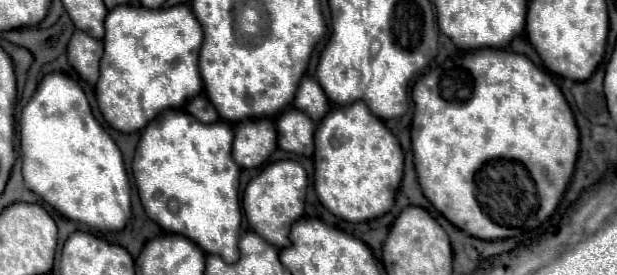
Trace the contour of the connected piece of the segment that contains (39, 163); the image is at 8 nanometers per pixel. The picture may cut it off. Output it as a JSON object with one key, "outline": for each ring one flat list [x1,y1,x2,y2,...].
{"outline":[[63,72,45,74,33,98,23,108,19,126,25,188,35,192,65,218,85,222,99,232,115,232,127,224,131,216,131,184,125,172,121,150,91,114,87,96,77,82]]}

